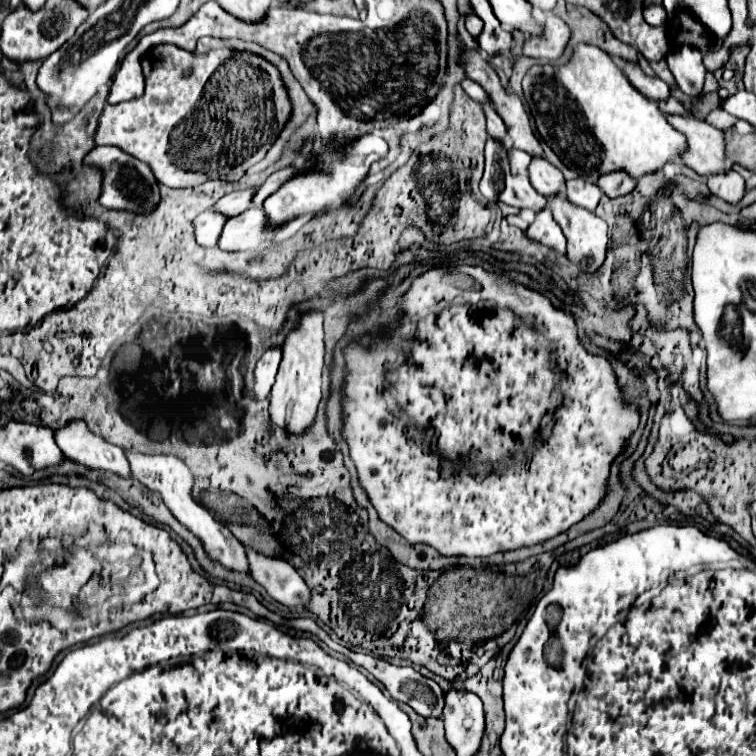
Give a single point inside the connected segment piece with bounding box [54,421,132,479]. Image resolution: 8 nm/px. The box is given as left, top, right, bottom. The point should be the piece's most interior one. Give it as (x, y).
(77, 443)

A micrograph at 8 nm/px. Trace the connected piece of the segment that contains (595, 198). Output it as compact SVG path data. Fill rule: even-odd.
M580 177L566 181L566 195L568 195L568 201L572 201L574 205L580 205L588 211L596 211L598 203L602 199L600 189L596 185L586 185Z

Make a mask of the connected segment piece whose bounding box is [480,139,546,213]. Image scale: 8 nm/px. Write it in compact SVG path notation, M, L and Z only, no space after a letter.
M494 139L486 145L486 169L480 181L480 193L492 201L502 201L516 209L546 209L546 197L540 195L528 177L514 177L510 173L506 147Z

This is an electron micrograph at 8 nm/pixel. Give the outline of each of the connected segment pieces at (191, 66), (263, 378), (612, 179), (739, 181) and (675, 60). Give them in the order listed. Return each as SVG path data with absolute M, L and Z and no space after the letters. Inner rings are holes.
M158 45L154 49L150 49L144 59L142 59L142 69L144 69L144 79L146 79L146 91L140 99L134 99L134 101L124 101L124 103L118 103L118 105L106 105L102 115L100 115L100 125L98 125L98 131L96 131L96 145L116 145L120 149L124 149L126 153L132 153L134 157L138 157L140 161L146 161L148 165L152 165L152 171L156 175L156 179L166 185L166 187L176 187L176 189L186 189L186 187L196 187L196 185L202 185L210 179L224 179L224 181L240 181L244 177L244 173L254 165L258 163L258 159L262 161L268 153L268 149L272 147L272 143L276 141L276 137L280 135L280 131L284 129L284 125L290 121L292 117L292 101L288 97L288 91L286 91L286 85L284 85L284 79L280 75L280 71L276 69L276 65L272 65L270 61L266 61L264 57L256 55L256 53L248 53L248 51L234 51L234 49L228 49L228 47L222 47L222 49L212 49L208 53L190 53L182 47L176 47L176 45ZM270 115L280 115L280 121L270 121ZM268 129L268 137L262 137L262 131ZM252 137L262 137L262 139L268 139L268 149L264 151L264 141L262 139L252 139ZM252 143L258 143L258 153L254 153L252 149Z
M280 349L266 351L262 355L262 359L258 361L256 371L254 371L254 389L252 389L252 395L254 395L256 401L266 401L268 399L268 393L274 385L274 377L278 373L280 361L282 361L282 351Z
M616 171L616 173L608 173L608 175L602 175L596 185L602 189L602 193L610 199L616 199L616 197L622 197L622 195L628 195L632 193L632 189L636 187L636 181L626 175L624 171Z
M736 171L724 173L724 175L710 175L708 187L716 197L720 197L722 201L732 203L732 205L740 203L746 193L746 183Z
M678 45L668 51L666 59L678 87L690 97L700 97L708 73L702 63L702 53L692 45Z

